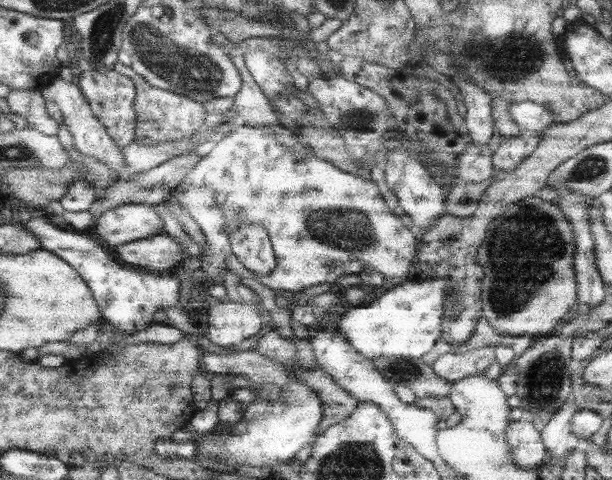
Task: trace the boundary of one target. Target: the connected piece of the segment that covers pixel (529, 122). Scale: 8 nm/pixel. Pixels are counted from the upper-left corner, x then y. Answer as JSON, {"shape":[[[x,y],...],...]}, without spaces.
{"shape":[[[531,101],[510,104],[509,114],[519,130],[523,129],[531,133],[542,133],[547,127],[555,125],[553,115],[543,105]]]}

